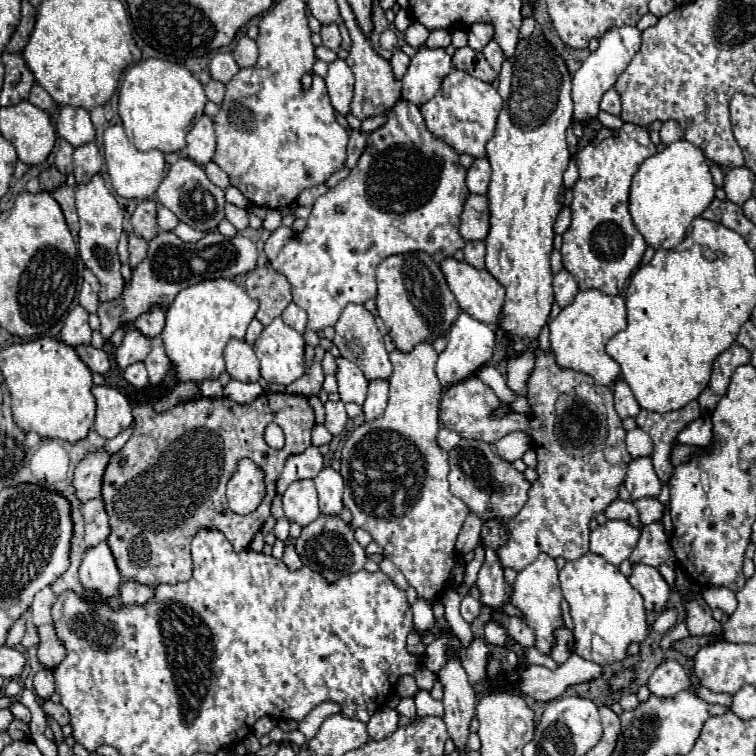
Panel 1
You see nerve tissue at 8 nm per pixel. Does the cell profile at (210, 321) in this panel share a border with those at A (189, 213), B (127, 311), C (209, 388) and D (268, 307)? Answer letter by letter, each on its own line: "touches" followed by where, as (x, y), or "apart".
A: apart
B: touches (194, 284)
C: touches (208, 378)
D: touches (253, 298)

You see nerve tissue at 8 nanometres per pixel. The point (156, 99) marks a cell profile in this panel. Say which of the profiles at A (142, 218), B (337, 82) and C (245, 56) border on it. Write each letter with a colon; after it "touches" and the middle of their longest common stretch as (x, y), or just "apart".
A: apart
B: apart
C: apart

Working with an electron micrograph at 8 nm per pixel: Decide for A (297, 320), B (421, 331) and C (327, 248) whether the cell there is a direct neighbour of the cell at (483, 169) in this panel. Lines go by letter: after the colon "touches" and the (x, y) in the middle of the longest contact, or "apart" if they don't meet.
A: apart
B: apart
C: touches (465, 182)

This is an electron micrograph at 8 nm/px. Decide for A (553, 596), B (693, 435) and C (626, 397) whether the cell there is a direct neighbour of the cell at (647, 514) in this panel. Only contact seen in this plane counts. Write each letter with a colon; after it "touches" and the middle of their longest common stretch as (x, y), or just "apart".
A: apart
B: apart
C: apart

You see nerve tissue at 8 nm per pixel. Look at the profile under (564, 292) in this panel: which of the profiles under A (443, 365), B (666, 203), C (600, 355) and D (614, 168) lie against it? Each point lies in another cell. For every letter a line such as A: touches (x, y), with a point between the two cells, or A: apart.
A: apart
B: apart
C: touches (572, 300)
D: touches (573, 276)

